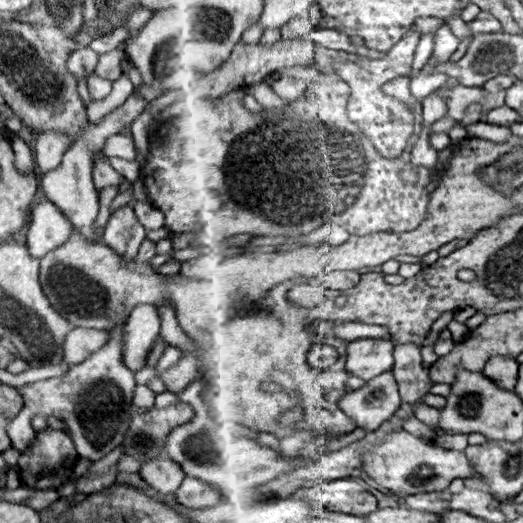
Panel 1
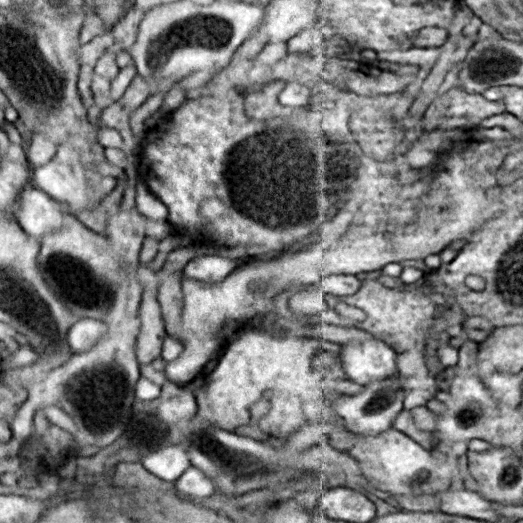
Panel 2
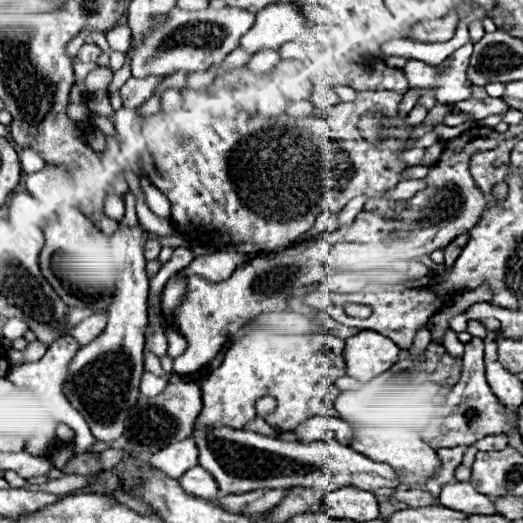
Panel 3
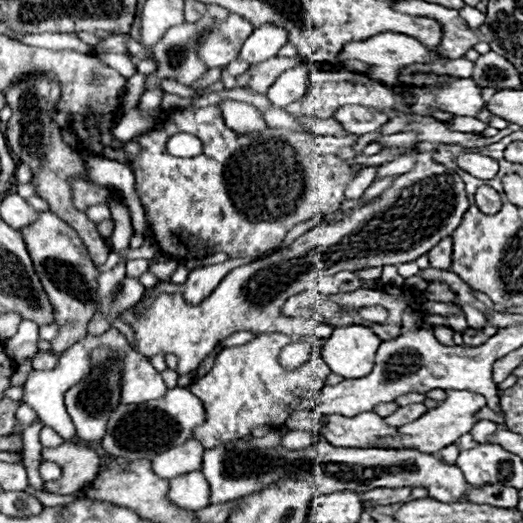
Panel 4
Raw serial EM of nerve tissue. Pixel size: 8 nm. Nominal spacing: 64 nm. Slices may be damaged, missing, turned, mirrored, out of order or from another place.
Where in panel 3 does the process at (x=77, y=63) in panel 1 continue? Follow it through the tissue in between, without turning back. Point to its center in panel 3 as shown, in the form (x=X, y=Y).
(x=89, y=53)

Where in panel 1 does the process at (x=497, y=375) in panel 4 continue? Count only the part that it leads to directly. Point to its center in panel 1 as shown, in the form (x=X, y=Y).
(x=503, y=334)

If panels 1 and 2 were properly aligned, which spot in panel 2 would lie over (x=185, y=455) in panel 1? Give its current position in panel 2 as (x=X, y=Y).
(x=188, y=443)

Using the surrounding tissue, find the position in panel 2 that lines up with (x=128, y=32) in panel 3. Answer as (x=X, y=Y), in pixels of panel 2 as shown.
(x=134, y=28)

